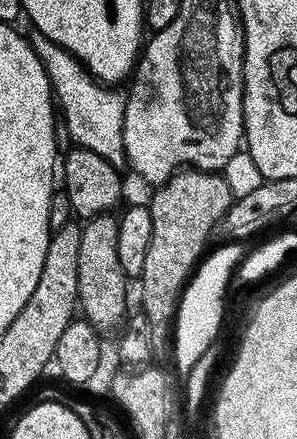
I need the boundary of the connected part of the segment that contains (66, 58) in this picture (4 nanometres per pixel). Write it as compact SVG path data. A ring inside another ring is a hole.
M32 31L29 39L34 52L44 66L44 71L47 72L62 123L69 128L74 145L85 147L96 155L103 156L113 166L122 167L126 163L123 148L126 95L122 91L121 93L117 91L120 89L100 84L76 55L47 40L42 33Z

